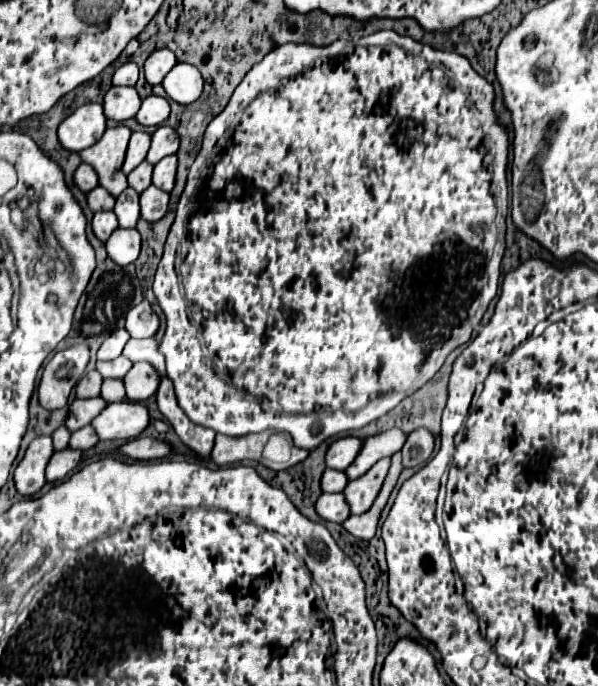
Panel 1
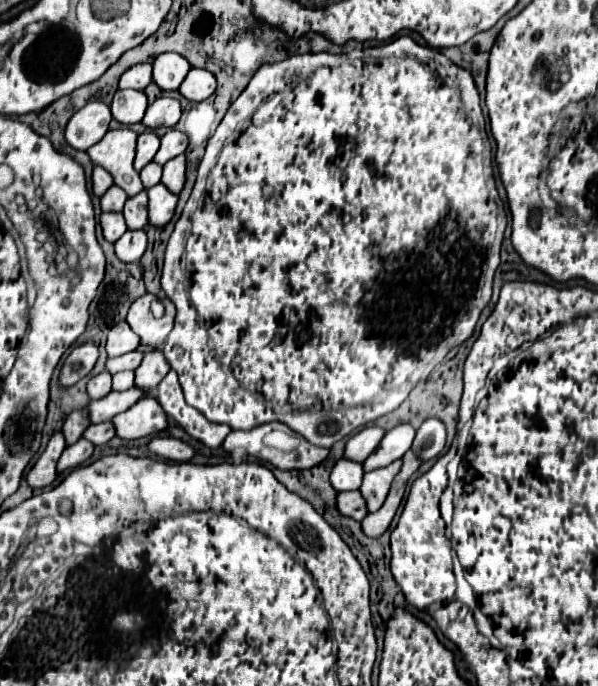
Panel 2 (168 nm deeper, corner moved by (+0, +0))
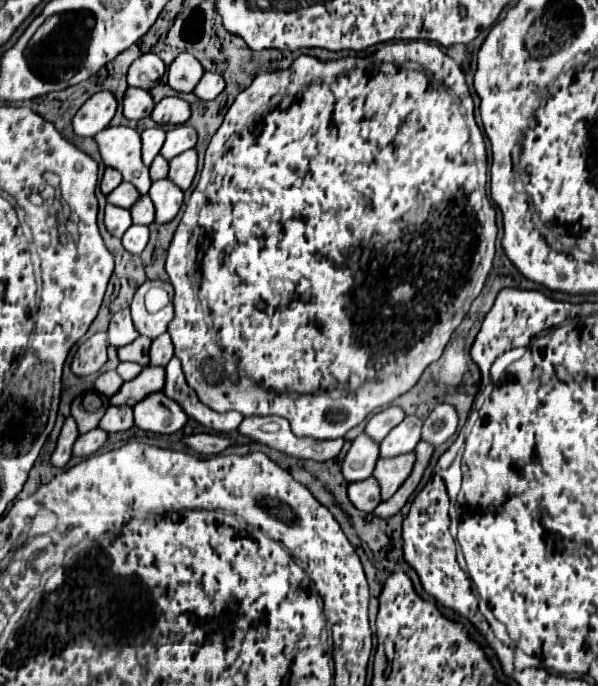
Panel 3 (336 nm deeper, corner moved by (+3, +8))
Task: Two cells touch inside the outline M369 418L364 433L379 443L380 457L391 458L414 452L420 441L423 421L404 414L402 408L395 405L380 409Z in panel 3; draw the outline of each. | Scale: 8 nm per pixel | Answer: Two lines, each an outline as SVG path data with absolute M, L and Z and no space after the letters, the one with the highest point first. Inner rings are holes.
M389 405L370 415L364 433L370 436L371 440L380 443L383 438L387 437L387 434L391 432L392 428L395 428L403 421L405 416L406 414L403 413L402 408L395 405Z
M406 415L403 421L387 437L379 443L379 455L383 458L391 458L400 454L414 452L422 434L423 421L414 415Z

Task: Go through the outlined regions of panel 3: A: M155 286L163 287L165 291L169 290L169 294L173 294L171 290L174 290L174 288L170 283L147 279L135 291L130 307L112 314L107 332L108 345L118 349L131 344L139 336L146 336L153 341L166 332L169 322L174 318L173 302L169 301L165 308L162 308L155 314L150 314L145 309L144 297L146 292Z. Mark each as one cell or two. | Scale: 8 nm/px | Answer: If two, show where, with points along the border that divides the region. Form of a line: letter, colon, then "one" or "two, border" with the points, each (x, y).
A: two, border (129, 308), (132, 324), (140, 335)

